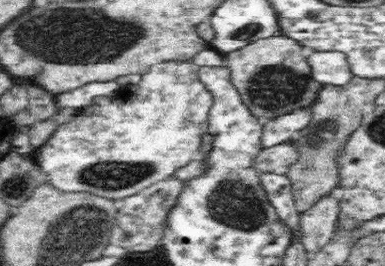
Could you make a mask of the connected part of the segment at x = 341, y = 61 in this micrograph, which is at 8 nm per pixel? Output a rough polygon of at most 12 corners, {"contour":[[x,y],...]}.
{"contour":[[315,51],[306,59],[322,86],[342,86],[354,77],[348,56]]}

